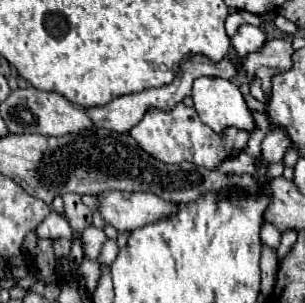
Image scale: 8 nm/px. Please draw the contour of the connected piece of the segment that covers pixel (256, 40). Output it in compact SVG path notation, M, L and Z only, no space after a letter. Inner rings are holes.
M243 24L243 26L239 26L239 30L231 38L231 42L233 42L235 50L237 50L237 56L245 58L249 52L255 52L265 44L265 34L257 26Z

